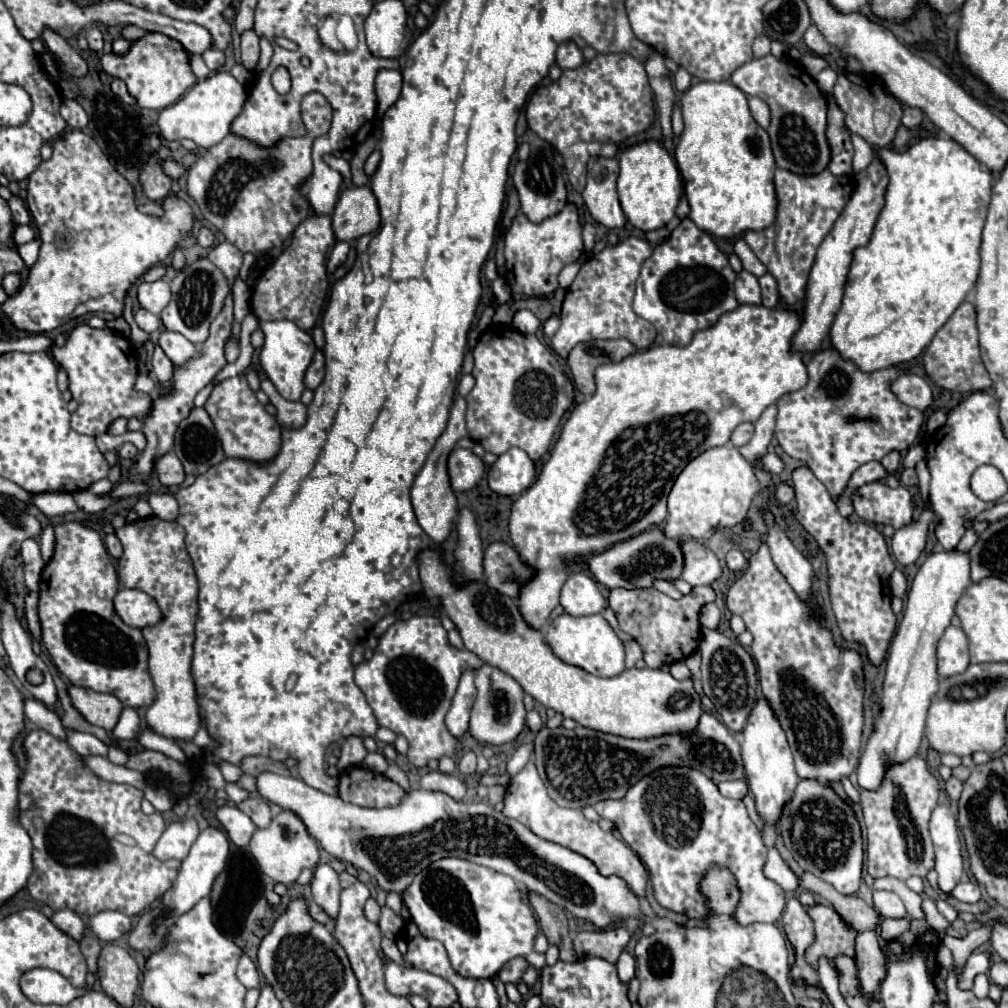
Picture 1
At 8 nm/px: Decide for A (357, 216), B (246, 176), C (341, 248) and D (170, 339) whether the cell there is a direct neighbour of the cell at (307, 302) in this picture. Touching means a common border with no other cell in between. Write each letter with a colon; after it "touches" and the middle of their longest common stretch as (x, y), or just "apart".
A: touches (332, 228)
B: touches (299, 224)
C: touches (328, 257)
D: apart

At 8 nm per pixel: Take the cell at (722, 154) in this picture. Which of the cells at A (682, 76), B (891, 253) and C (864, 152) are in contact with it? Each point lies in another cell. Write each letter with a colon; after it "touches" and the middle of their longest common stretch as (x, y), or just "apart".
A: touches (687, 88)
B: apart
C: apart

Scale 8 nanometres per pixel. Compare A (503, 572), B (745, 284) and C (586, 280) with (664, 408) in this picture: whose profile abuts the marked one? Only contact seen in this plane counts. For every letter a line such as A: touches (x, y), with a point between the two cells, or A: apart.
A: touches (527, 565)
B: touches (750, 304)
C: touches (645, 349)

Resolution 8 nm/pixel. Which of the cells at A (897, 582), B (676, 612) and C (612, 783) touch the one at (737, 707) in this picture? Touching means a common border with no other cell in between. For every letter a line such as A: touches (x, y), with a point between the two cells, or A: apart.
A: apart
B: touches (700, 638)
C: touches (725, 724)

